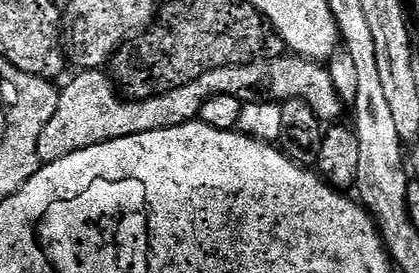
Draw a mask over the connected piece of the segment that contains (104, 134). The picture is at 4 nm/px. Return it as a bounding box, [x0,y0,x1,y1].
[38,54,346,164]

